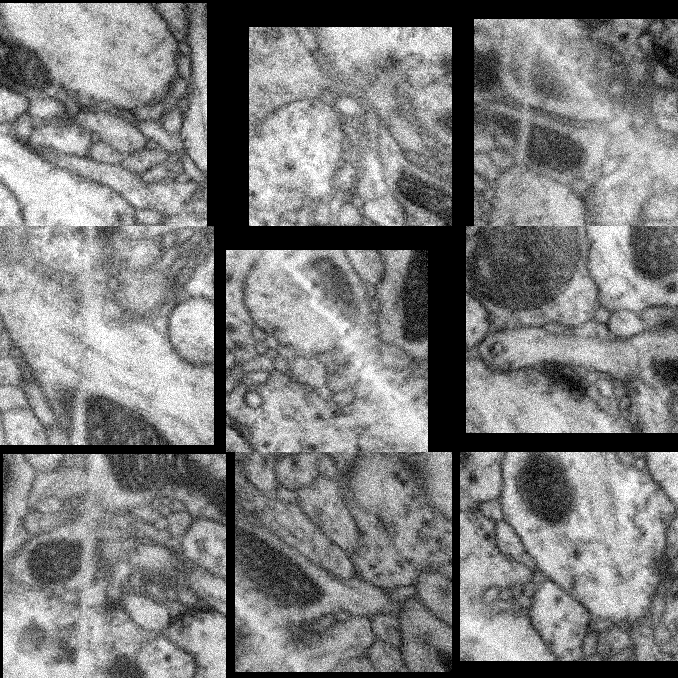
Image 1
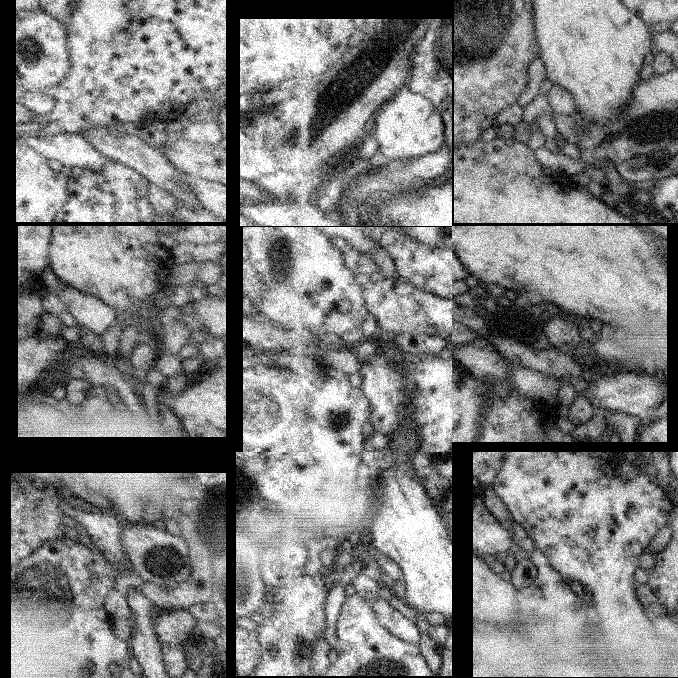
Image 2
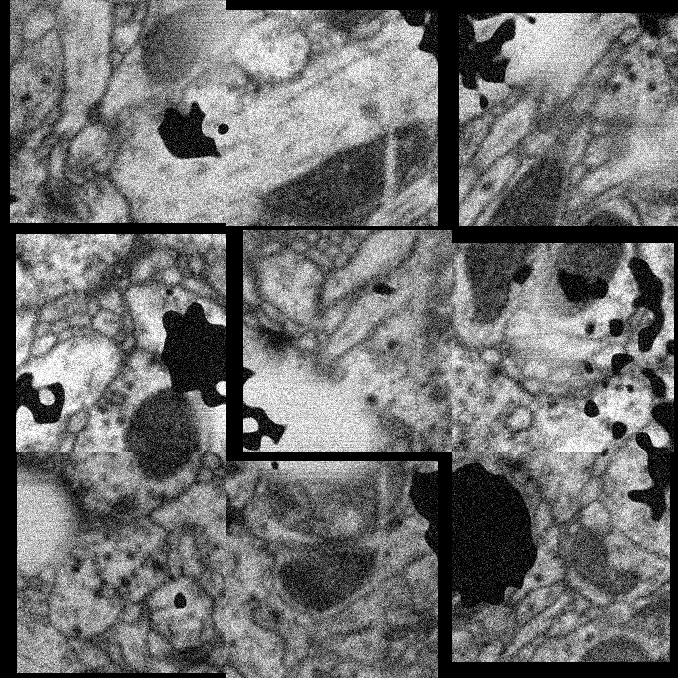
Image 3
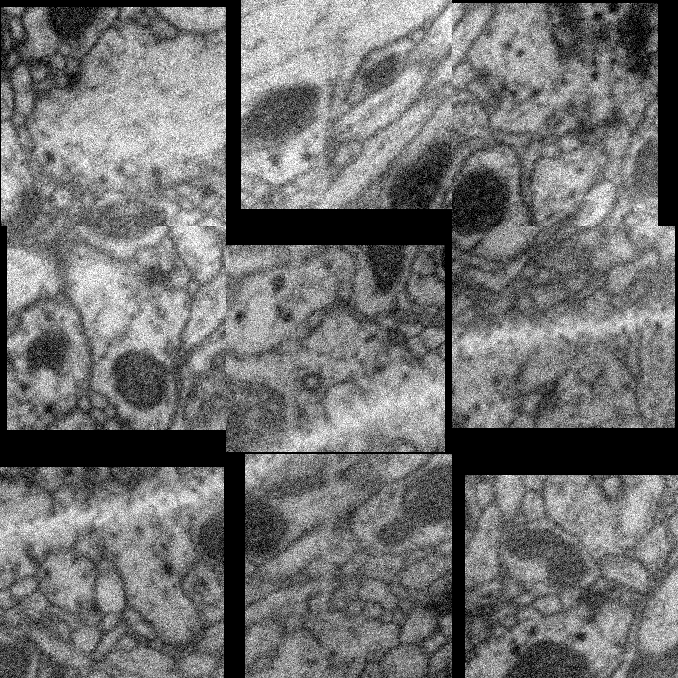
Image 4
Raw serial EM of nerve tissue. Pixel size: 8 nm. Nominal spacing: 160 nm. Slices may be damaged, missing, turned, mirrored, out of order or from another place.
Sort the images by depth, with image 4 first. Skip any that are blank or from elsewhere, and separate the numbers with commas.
4, 3, 1, 2

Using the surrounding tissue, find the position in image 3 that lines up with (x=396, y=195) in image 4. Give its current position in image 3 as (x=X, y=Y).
(x=474, y=268)

